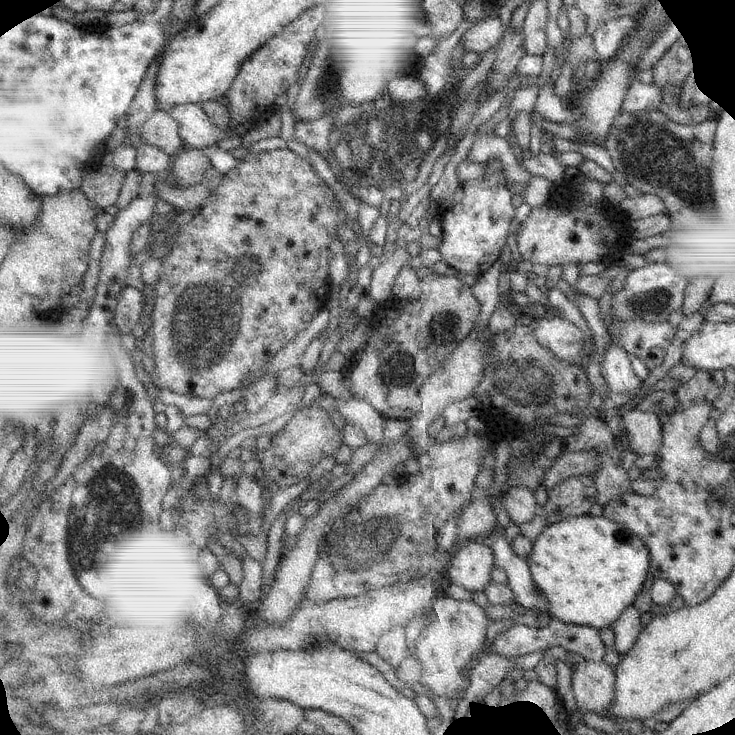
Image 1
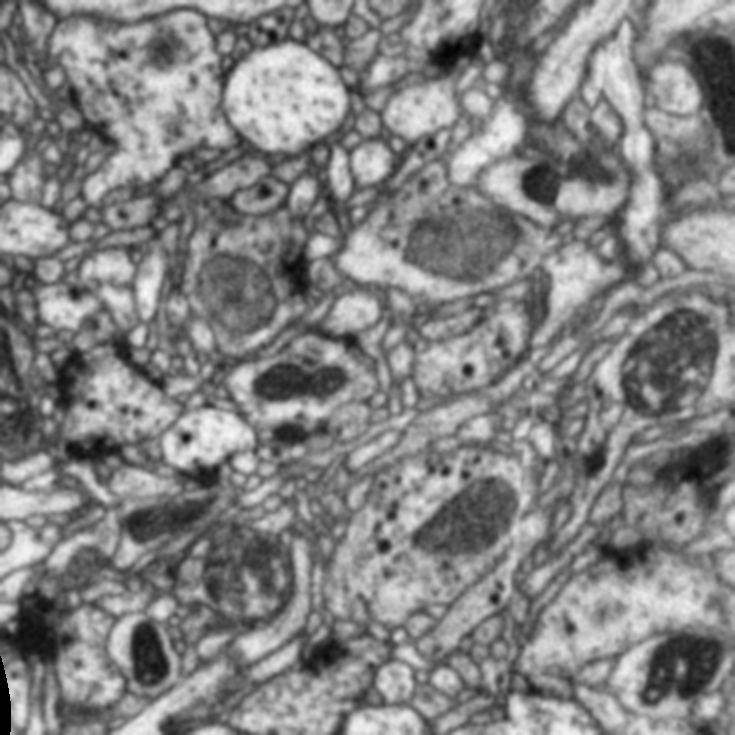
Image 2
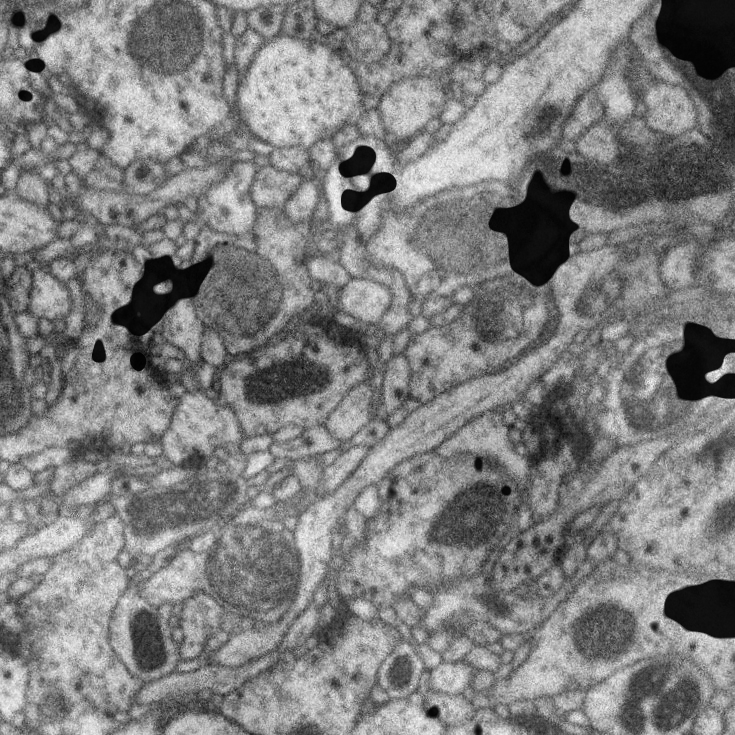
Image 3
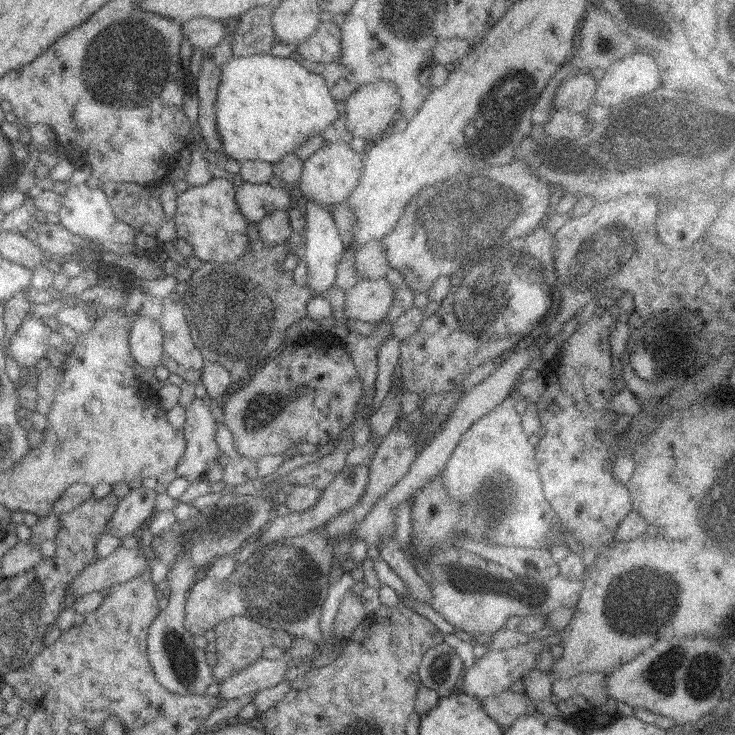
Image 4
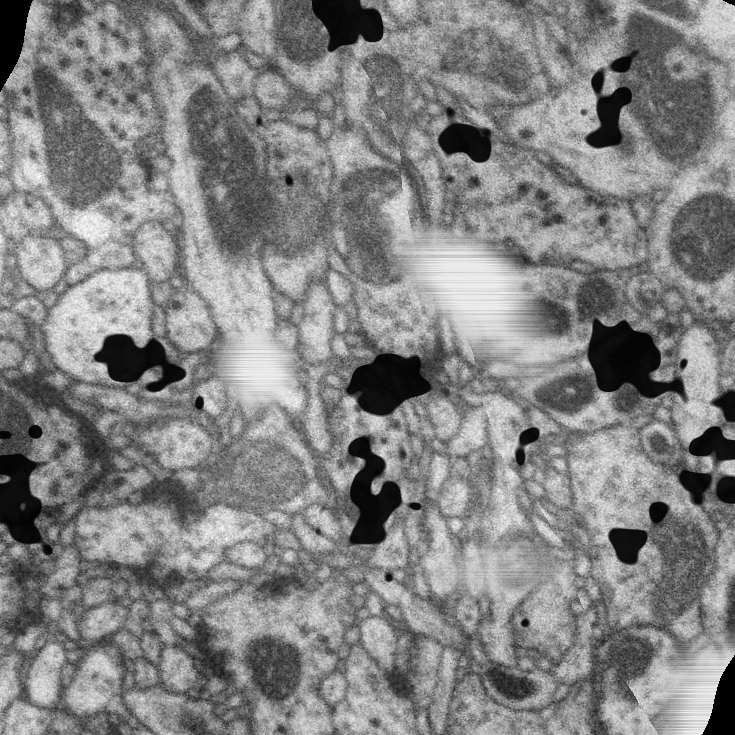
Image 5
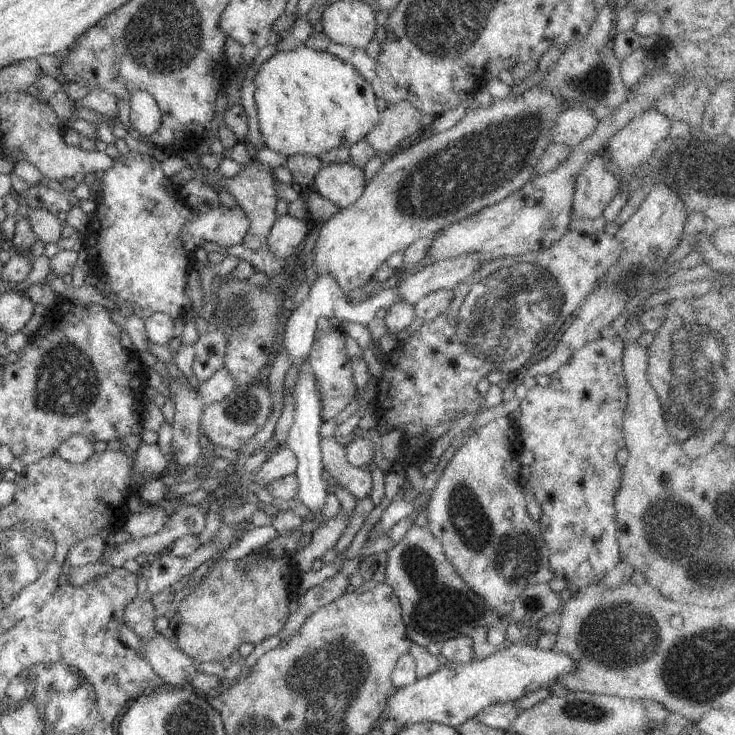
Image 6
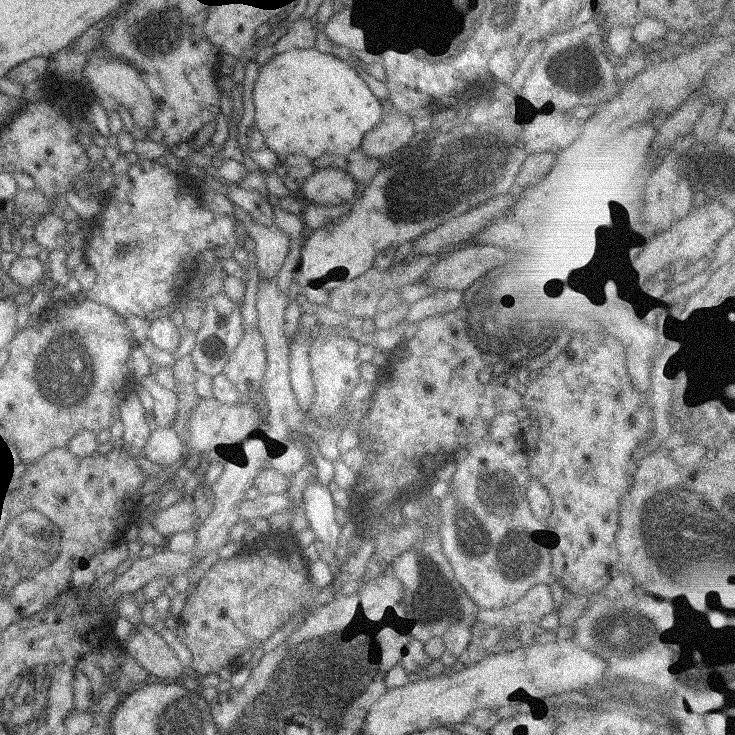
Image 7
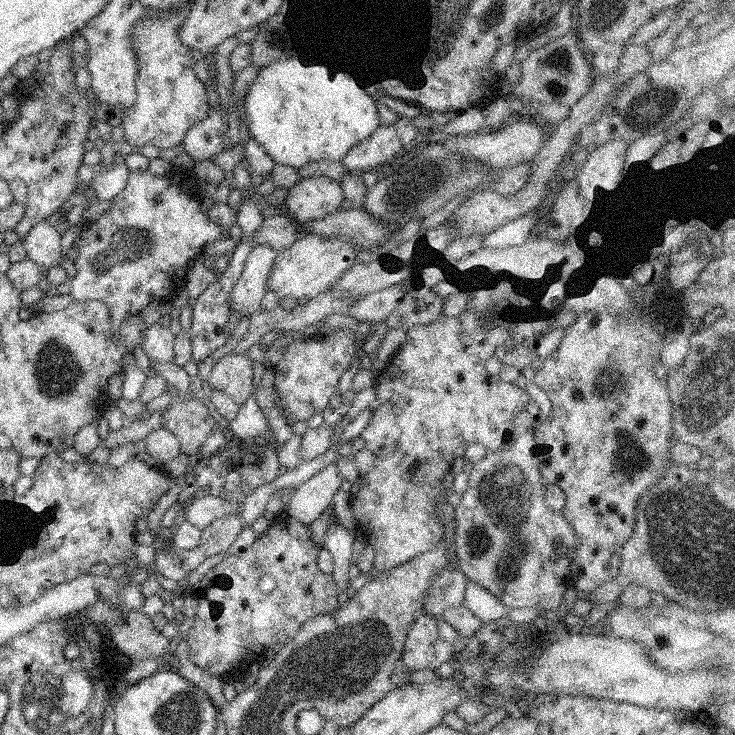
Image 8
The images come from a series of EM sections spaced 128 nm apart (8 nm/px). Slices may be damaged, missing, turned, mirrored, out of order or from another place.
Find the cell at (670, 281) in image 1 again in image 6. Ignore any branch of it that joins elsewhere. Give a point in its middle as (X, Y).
(13, 310)

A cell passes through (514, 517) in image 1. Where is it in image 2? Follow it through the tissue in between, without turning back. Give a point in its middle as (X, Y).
(304, 191)

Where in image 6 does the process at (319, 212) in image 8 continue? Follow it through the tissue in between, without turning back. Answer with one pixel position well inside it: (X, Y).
(343, 183)

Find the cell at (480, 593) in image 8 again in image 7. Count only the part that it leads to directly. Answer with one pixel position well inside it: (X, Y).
(538, 602)

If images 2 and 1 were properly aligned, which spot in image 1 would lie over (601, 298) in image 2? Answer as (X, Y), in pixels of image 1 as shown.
(195, 539)

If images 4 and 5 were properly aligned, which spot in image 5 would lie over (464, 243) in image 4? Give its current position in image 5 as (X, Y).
(313, 232)

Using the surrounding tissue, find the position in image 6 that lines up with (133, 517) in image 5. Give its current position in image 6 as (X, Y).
(146, 202)

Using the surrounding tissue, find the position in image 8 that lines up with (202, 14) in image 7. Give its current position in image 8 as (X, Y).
(194, 18)

